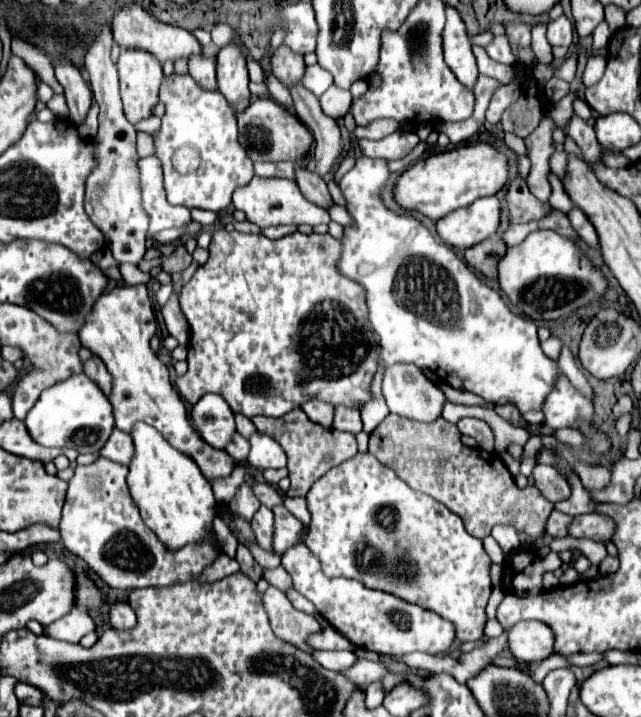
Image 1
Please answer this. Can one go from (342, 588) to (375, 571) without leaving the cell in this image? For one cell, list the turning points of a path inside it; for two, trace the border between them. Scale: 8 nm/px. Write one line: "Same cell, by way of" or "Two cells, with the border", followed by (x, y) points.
Two cells, with the border (316, 559), (319, 560), (324, 576), (356, 579), (365, 587), (385, 591), (385, 593), (391, 593), (391, 595), (404, 599)

